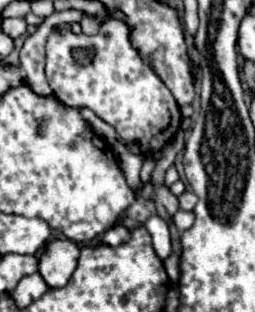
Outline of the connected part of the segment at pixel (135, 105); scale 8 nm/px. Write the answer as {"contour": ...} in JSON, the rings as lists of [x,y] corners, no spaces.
{"contour":[[[111,19],[101,23],[99,33],[93,37],[73,35],[69,27],[55,29],[47,39],[45,75],[59,101],[77,109],[91,109],[99,119],[115,127],[125,143],[137,143],[141,153],[149,155],[143,159],[140,172],[141,181],[149,183],[163,149],[179,129],[181,111],[171,91],[131,47],[129,27],[119,19]]]}

